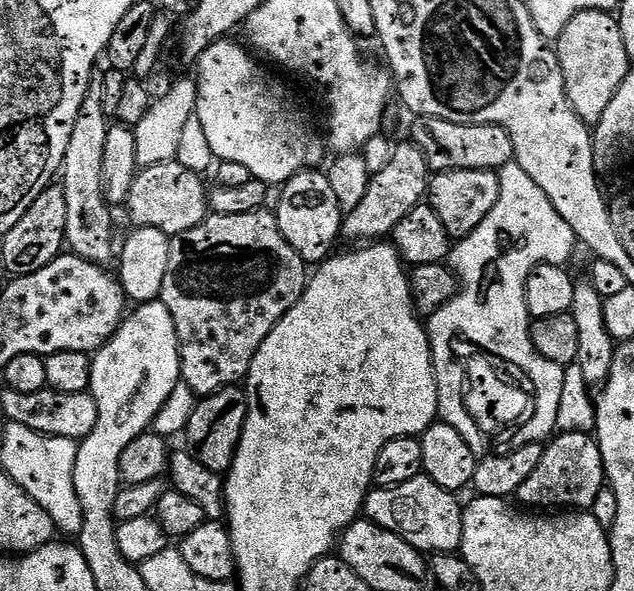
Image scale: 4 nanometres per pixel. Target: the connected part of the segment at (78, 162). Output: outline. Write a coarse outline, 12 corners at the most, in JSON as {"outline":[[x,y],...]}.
{"outline":[[95,76],[72,124],[60,185],[65,245],[84,260],[116,258],[104,196],[104,80]]}

